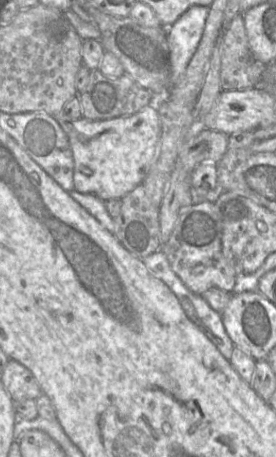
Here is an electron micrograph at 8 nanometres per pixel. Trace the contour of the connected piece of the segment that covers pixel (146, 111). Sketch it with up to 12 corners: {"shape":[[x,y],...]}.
{"shape":[[154,103],[91,121],[53,117],[67,135],[73,186],[121,199],[150,172]]}

